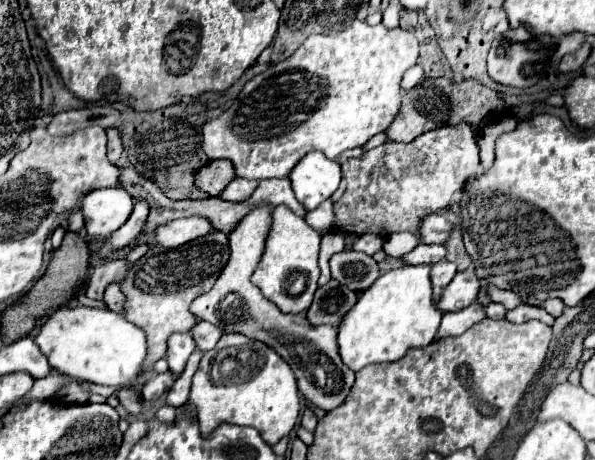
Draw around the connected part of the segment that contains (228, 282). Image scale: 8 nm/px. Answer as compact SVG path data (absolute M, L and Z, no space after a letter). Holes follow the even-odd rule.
M260 202L254 206L240 222L238 226L228 234L230 236L230 260L226 268L222 270L220 278L212 286L210 292L198 296L190 310L198 320L208 320L216 326L220 326L224 332L242 332L248 338L256 338L268 346L272 346L288 364L292 366L296 378L298 378L298 390L300 394L314 406L322 408L324 412L330 412L340 406L340 402L346 400L352 384L354 384L354 372L342 362L338 352L338 328L334 326L312 326L306 316L296 314L284 314L278 310L276 304L266 300L262 292L250 282L252 272L258 268L260 258L264 254L266 238L272 226L272 210L274 206L268 202ZM228 294L234 296L234 300L240 300L240 314L236 318L228 320L228 310L232 302L228 300Z

